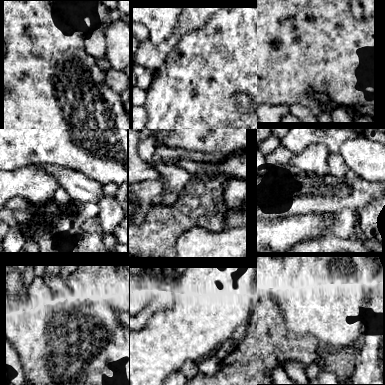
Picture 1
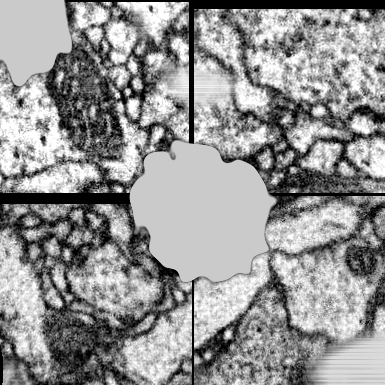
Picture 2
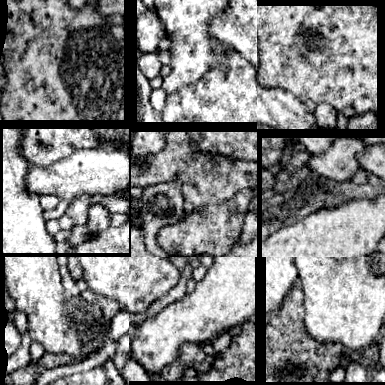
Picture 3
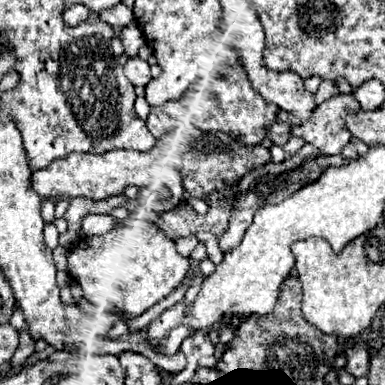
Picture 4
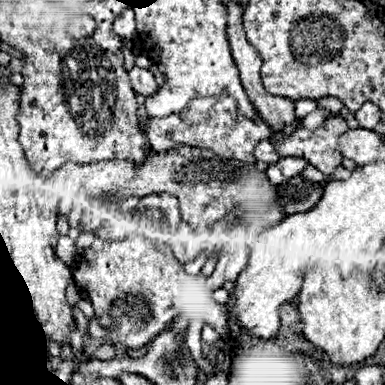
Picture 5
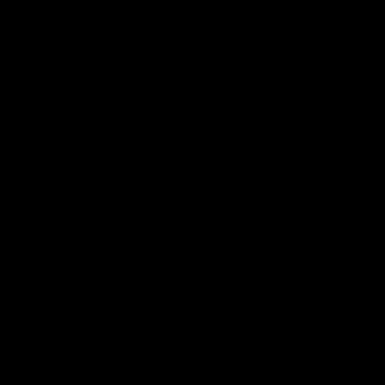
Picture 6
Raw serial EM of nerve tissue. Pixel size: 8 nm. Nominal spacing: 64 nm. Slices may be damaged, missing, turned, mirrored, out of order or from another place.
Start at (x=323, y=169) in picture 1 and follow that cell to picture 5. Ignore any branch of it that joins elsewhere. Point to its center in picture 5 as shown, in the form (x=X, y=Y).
(x=321, y=149)

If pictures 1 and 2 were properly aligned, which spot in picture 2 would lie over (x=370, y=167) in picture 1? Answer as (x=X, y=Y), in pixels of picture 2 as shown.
(x=381, y=165)

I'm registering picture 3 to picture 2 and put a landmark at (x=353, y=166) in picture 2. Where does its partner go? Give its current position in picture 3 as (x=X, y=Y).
(x=371, y=172)

